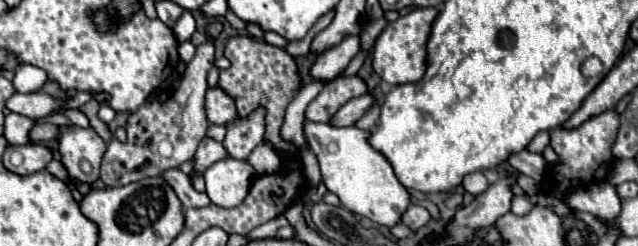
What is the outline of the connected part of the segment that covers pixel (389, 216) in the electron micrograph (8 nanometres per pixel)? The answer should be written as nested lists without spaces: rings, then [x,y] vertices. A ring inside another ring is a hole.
[[[304,120],[304,136],[320,162],[322,182],[326,188],[338,194],[342,206],[354,214],[366,216],[380,226],[392,228],[400,224],[404,210],[408,210],[410,194],[404,186],[400,186],[390,162],[380,152],[372,150],[372,146],[368,146],[368,134],[370,132],[366,130],[348,126],[336,130],[338,138],[326,138],[326,124]]]

